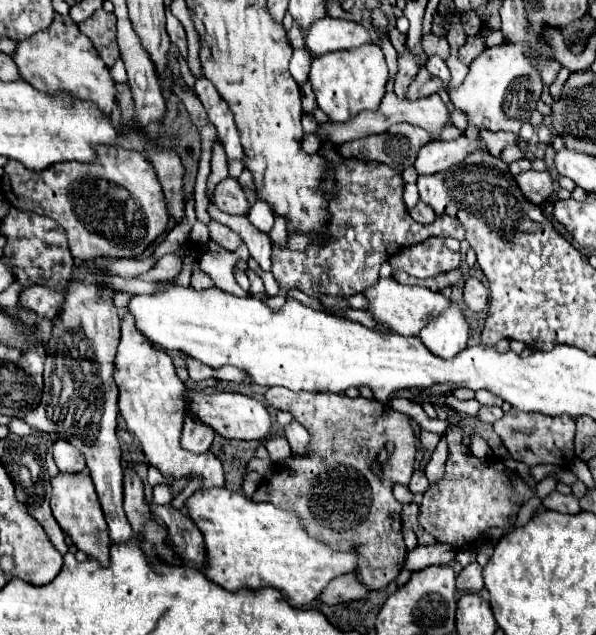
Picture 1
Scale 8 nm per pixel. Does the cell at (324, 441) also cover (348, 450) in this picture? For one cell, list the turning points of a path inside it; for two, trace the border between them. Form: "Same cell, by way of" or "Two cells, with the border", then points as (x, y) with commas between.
Same cell, by way of (336, 430)

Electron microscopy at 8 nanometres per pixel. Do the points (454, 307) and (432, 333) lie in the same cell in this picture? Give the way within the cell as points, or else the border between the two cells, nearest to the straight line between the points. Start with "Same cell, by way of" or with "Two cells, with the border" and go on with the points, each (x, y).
Same cell, by way of (443, 329)

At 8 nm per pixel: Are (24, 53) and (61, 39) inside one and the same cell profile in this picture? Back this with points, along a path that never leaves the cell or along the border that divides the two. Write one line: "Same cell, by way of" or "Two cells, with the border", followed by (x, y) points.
Same cell, by way of (43, 53)

